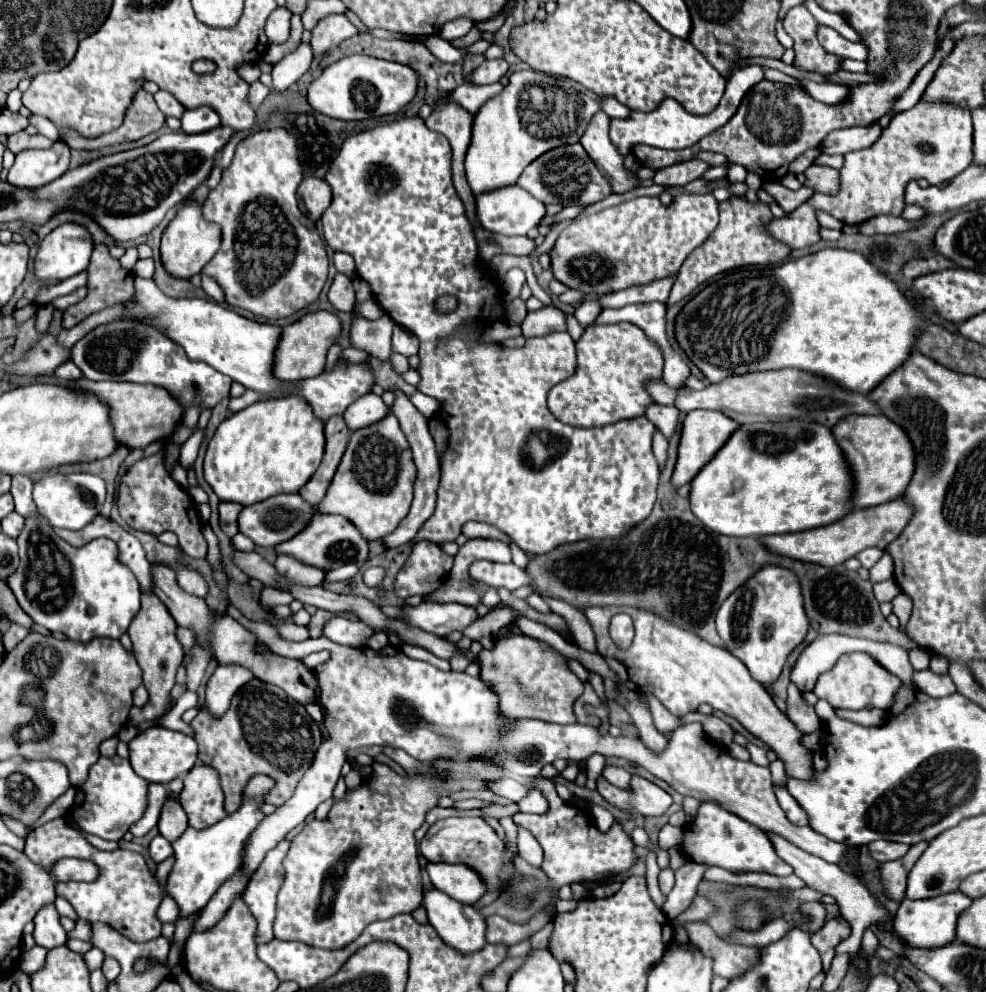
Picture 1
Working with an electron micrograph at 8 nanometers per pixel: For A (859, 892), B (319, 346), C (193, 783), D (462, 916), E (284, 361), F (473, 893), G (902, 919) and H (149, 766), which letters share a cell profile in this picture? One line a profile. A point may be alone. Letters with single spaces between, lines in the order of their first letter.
A
B E
C
D
F
G
H

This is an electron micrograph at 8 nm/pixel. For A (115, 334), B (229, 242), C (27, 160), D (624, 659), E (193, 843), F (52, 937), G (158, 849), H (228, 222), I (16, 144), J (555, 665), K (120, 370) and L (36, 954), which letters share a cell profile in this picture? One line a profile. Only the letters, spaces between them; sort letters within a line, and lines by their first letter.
A K
B H
C
D
E
F
G
I
J
L

